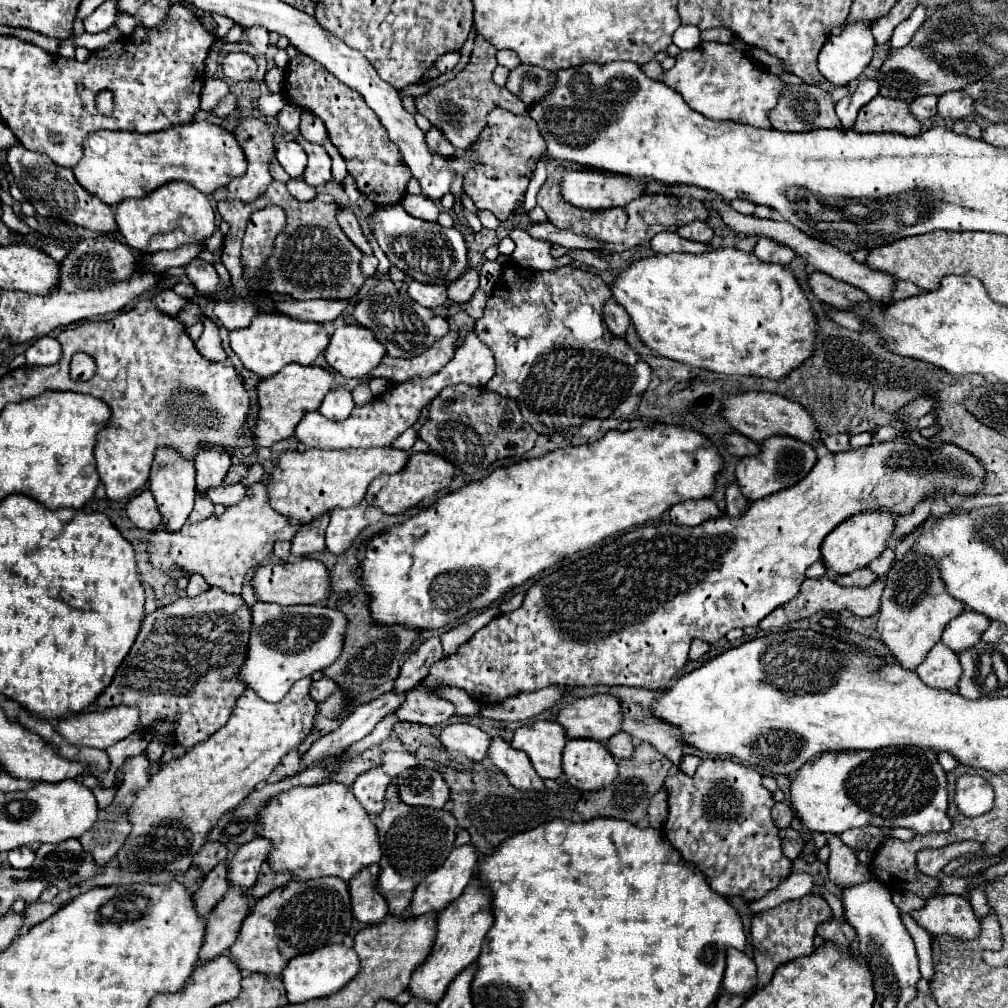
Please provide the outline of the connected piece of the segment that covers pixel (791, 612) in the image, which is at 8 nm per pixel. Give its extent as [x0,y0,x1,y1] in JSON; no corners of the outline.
[759,577,885,629]

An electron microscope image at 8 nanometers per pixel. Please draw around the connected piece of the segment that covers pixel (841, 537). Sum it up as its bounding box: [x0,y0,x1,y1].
[823,511,893,575]

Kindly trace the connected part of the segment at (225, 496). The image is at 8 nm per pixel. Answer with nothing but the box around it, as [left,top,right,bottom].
[205,483,247,507]

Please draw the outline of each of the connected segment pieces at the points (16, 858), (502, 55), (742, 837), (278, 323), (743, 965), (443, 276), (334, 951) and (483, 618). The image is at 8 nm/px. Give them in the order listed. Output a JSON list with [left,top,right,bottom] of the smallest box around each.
[[9,847,35,869],[497,51,519,69],[663,757,793,901],[229,313,329,379],[723,949,757,995],[371,203,467,285],[281,943,359,1003],[441,607,499,657]]

